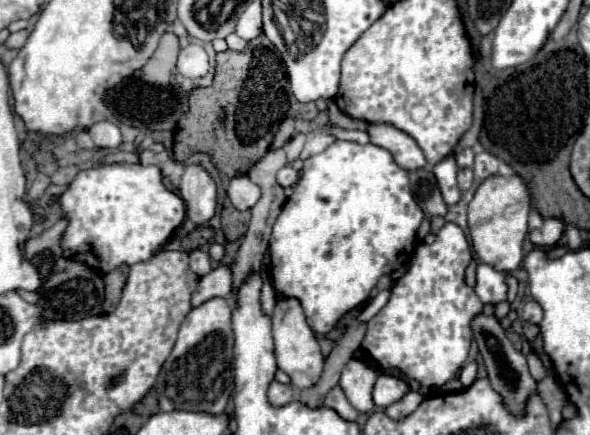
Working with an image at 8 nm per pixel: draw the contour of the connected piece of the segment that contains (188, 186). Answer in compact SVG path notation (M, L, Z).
M201 164L185 166L179 192L185 200L187 216L195 224L207 224L215 216L217 184Z

